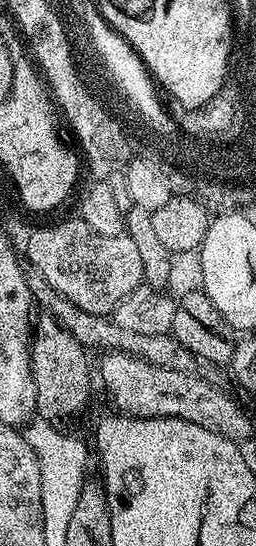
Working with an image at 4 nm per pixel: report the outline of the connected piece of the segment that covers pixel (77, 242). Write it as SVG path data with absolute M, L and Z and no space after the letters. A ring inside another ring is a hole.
M72 218L63 220L60 224L47 224L44 228L35 228L27 236L27 260L30 267L35 268L73 306L81 306L81 310L89 310L89 314L110 317L115 308L133 290L137 290L143 284L143 271L141 270L141 254L133 243L133 238L126 234L114 236L113 234L97 234L93 226L89 226L83 220Z

